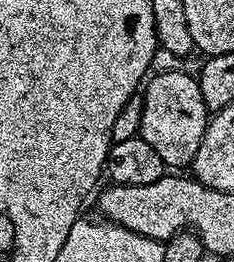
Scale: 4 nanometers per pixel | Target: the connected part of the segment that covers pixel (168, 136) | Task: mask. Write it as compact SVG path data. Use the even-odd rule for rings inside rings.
M181 69L157 70L144 83L143 93L140 95L142 114L139 137L147 140L147 144L151 144L155 152L159 152L169 168L192 167L195 152L199 152L199 144L203 144L203 136L211 117L207 104L203 104L203 92L197 78Z

